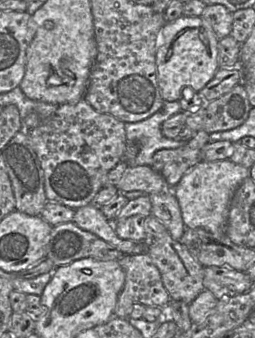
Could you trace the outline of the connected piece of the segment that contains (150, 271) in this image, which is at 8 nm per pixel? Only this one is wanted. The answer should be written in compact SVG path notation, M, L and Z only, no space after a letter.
M148 252L124 255L118 262L126 279L114 310L116 317L130 319L133 306L137 303L162 308L171 301L159 269Z

